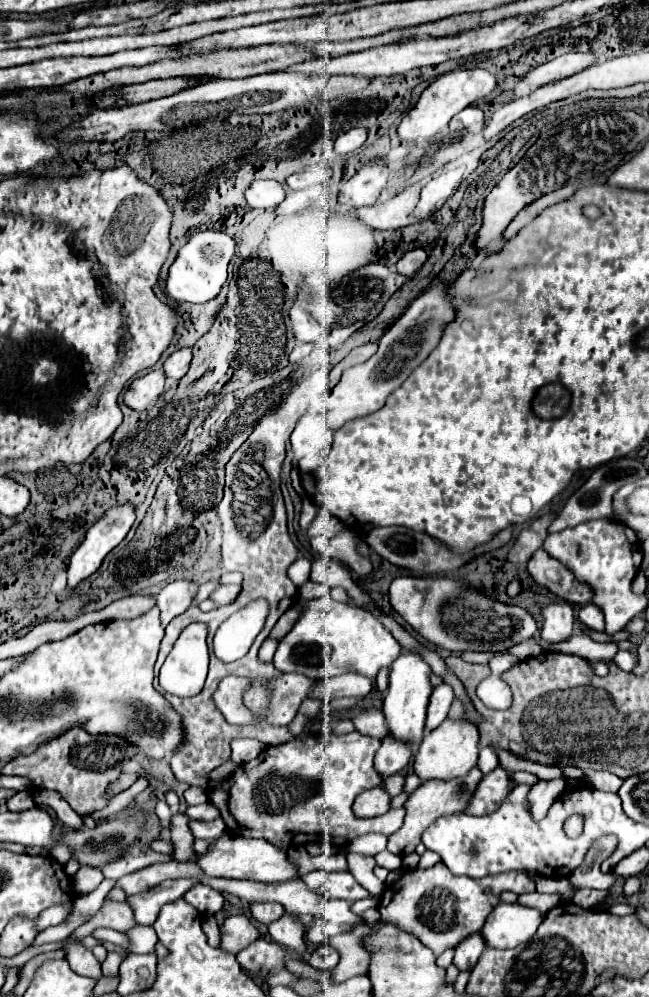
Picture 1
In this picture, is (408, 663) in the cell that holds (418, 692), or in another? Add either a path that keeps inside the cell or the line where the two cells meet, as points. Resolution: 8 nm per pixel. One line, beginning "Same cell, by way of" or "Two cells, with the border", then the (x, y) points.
Same cell, by way of (416, 678)

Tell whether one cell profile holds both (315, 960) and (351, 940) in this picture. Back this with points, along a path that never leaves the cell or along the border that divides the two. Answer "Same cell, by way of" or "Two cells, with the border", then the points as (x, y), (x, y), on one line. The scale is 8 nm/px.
Two cells, with the border (330, 942), (331, 946), (334, 946), (334, 949), (336, 949), (336, 951), (338, 951), (339, 953), (339, 963), (337, 964), (337, 967), (331, 972)

